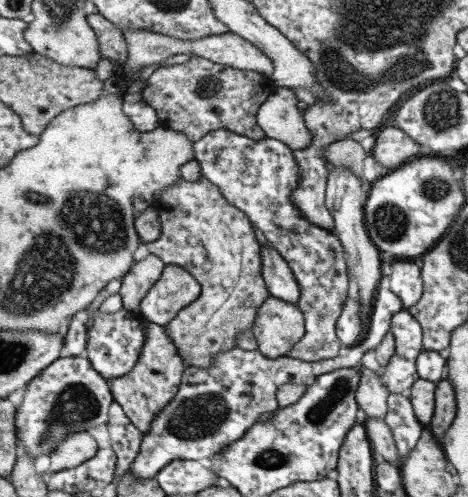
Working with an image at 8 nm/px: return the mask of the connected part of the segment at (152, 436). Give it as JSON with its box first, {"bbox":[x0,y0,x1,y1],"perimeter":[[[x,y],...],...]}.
{"bbox":[128,275,402,479],"perimeter":[[[382,275],[370,308],[366,338],[349,347],[345,356],[339,354],[335,358],[303,362],[287,356],[268,359],[257,350],[247,351],[235,347],[218,352],[208,369],[185,367],[177,392],[153,417],[148,431],[142,434],[136,458],[133,458],[128,467],[131,477],[153,479],[171,460],[210,459],[246,434],[261,413],[269,413],[278,408],[275,393],[281,385],[289,382],[309,384],[325,372],[358,366],[361,356],[368,350],[373,350],[389,332],[393,314],[402,309],[401,299],[389,290],[386,276]]]}

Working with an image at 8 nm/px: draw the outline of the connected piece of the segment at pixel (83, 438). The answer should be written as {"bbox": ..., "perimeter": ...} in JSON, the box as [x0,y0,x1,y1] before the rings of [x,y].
{"bbox":[48,431,97,474],"perimeter":[[[87,431],[72,432],[64,436],[49,455],[48,474],[68,470],[94,458],[97,444]]]}

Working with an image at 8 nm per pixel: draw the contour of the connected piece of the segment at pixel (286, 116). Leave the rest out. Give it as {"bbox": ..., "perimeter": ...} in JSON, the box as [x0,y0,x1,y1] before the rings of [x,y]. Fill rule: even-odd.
{"bbox":[255,87,311,151],"perimeter":[[[275,87],[274,92],[263,100],[255,119],[263,135],[286,144],[292,151],[304,149],[311,140],[311,133],[303,123],[302,111],[295,106],[296,96],[285,87]]]}

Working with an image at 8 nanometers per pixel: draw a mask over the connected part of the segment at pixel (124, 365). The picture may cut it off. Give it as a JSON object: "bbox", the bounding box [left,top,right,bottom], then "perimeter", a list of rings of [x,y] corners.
{"bbox":[85,308,144,381],"perimeter":[[[125,308],[113,314],[95,311],[91,327],[86,326],[86,334],[89,337],[87,337],[85,358],[90,362],[93,370],[96,370],[106,381],[126,375],[135,364],[144,341],[142,329],[144,322],[140,312],[132,313]]]}

